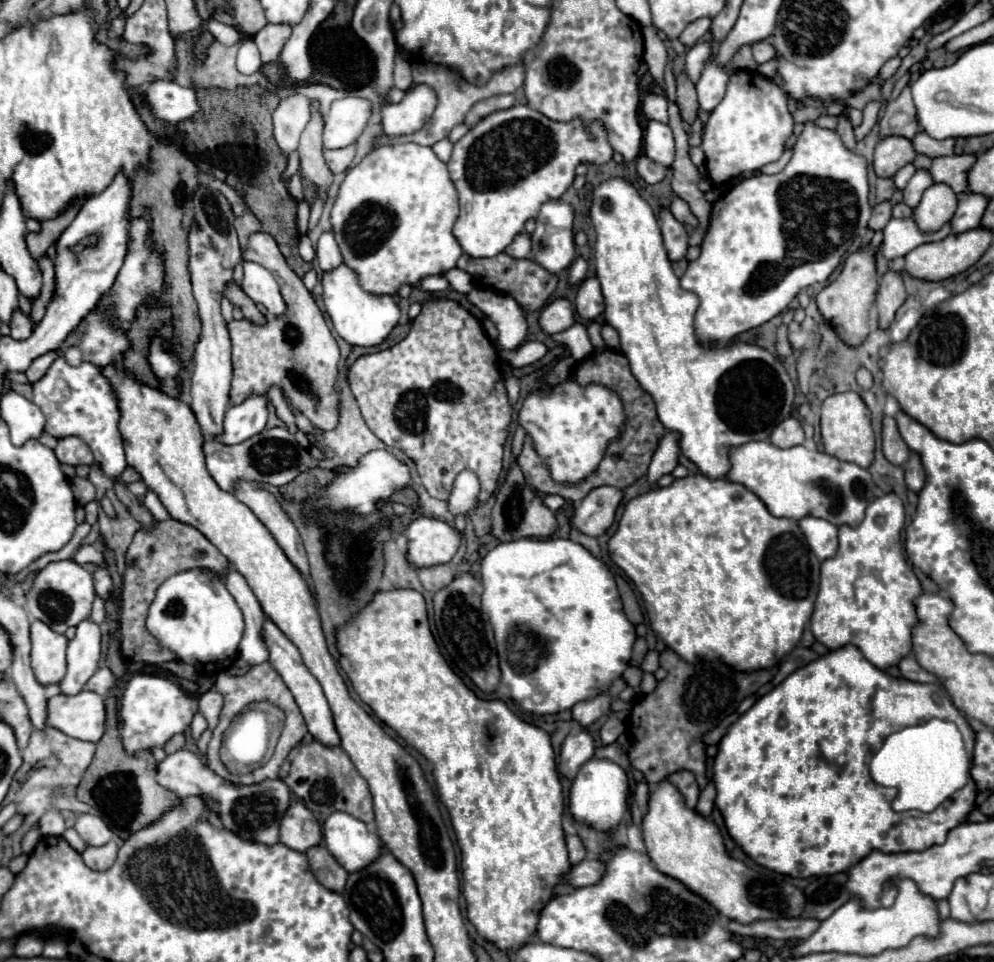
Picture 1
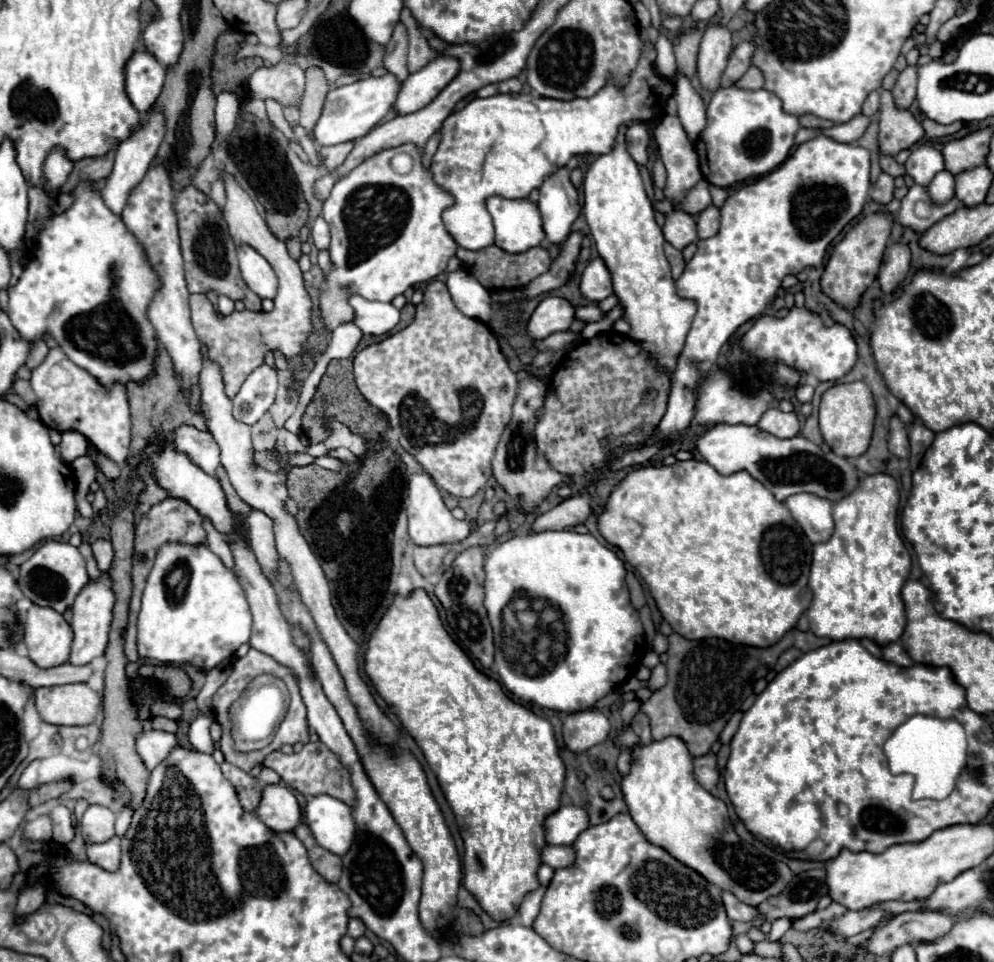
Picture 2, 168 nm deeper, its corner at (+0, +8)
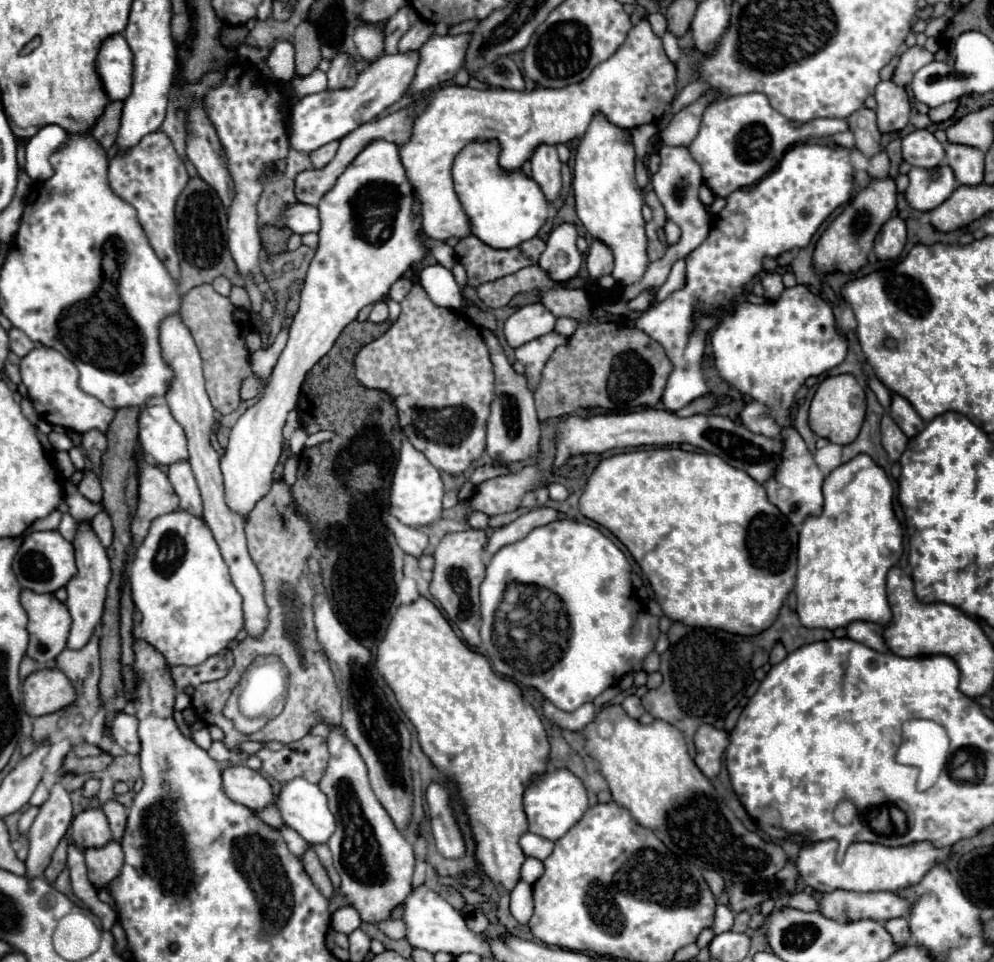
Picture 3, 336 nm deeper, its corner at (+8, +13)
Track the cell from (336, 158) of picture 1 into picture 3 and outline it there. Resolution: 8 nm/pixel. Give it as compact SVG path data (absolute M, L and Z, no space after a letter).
M332 141L332 143L322 145L320 149L312 151L312 153L310 153L310 159L312 159L312 163L314 163L316 169L322 169L324 165L328 165L328 163L334 159L336 151L338 151L338 141Z

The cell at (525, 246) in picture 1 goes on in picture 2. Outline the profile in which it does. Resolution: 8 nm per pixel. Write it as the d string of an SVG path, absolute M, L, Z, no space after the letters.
M490 196L486 200L486 210L494 220L494 244L498 248L520 254L544 240L540 210L528 198L508 200L502 196Z

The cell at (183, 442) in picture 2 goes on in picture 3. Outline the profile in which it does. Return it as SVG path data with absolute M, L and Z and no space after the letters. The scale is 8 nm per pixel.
M156 403L156 405L148 405L140 411L140 419L138 419L138 427L140 427L140 445L142 451L160 465L170 465L170 463L178 463L182 459L188 461L188 443L186 443L186 433L182 431L182 425L172 417L170 409L164 403Z

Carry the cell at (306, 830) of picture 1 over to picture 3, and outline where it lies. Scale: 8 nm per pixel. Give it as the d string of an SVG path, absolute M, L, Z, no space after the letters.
M246 765L224 769L222 779L226 795L232 801L250 807L252 811L262 811L274 803L276 793L272 785L258 771L252 771Z

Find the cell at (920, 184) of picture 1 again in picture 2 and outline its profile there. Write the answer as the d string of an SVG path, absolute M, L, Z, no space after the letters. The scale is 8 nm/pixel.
M924 144L910 152L904 166L906 166L906 174L910 174L916 180L916 184L928 186L932 182L932 178L940 170L944 170L944 158L942 158L940 150Z

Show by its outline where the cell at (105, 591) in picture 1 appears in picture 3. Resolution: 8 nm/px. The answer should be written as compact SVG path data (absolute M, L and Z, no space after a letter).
M100 511L92 519L92 531L98 535L98 539L104 547L110 547L110 543L112 543L112 523L110 523L110 517L104 511Z

